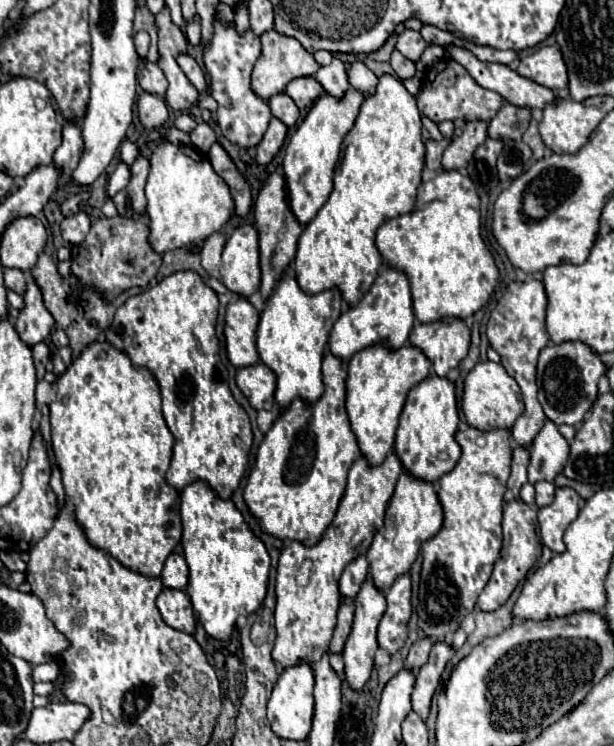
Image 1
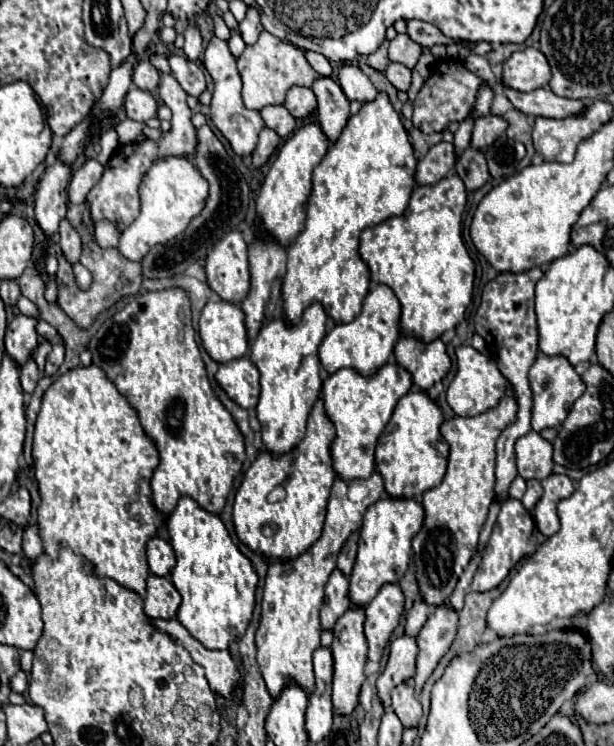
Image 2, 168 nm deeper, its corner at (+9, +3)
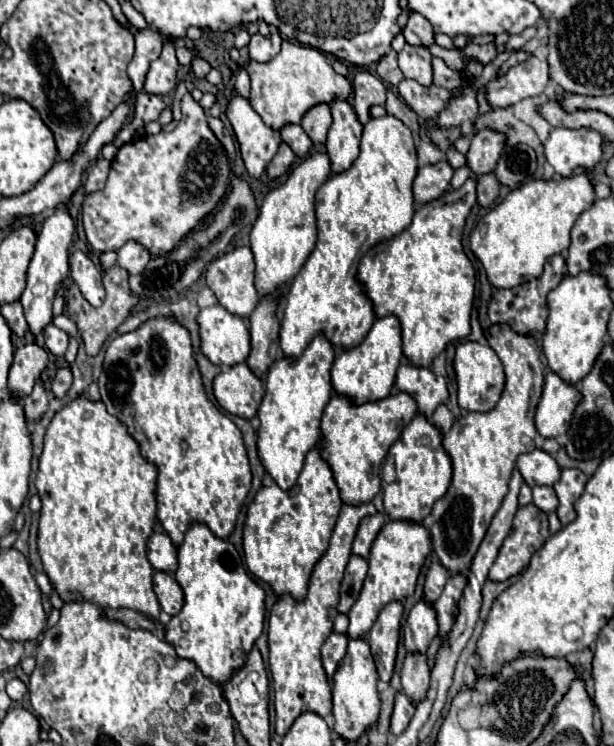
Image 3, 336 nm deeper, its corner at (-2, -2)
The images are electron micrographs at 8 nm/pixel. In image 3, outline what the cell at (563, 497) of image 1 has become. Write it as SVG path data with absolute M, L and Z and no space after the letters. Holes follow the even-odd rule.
M564 468L562 470L562 478L554 484L554 490L560 498L560 506L556 510L560 522L566 526L576 518L576 510L574 510L574 502L582 496L584 492L584 484L588 482L588 476L578 470L578 468Z

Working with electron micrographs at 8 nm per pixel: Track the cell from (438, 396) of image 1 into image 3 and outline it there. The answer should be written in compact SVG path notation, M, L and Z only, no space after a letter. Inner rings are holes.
M416 416L400 434L400 438L392 444L390 456L394 460L396 480L392 484L382 482L384 488L384 510L390 520L406 520L414 524L422 524L424 518L432 512L436 500L440 500L452 480L452 462L442 446L440 430L424 420L424 416ZM422 436L430 438L430 446L422 444Z

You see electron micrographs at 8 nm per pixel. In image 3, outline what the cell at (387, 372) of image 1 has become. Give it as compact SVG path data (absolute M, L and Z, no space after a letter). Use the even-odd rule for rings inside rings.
M394 392L384 400L368 402L362 406L350 404L350 400L340 394L336 394L328 402L320 426L322 428L320 456L330 466L344 504L358 506L374 500L374 496L380 492L382 482L380 466L390 446L398 440L400 432L414 416L416 416L416 402L404 392Z

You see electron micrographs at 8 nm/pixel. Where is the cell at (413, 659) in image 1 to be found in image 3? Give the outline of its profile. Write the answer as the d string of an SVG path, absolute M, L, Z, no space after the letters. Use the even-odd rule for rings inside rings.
M434 560L432 566L430 566L430 570L428 570L426 584L424 584L424 594L428 596L428 600L438 600L440 598L440 592L444 588L446 580L448 580L446 568L438 560Z

